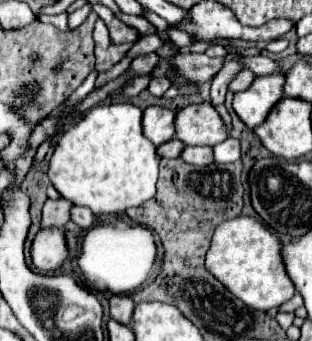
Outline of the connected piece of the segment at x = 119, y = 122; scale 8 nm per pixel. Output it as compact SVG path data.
M128 102L98 104L80 122L66 128L48 166L48 178L62 198L88 206L96 216L118 214L150 200L158 180L156 146L142 136L142 110Z

